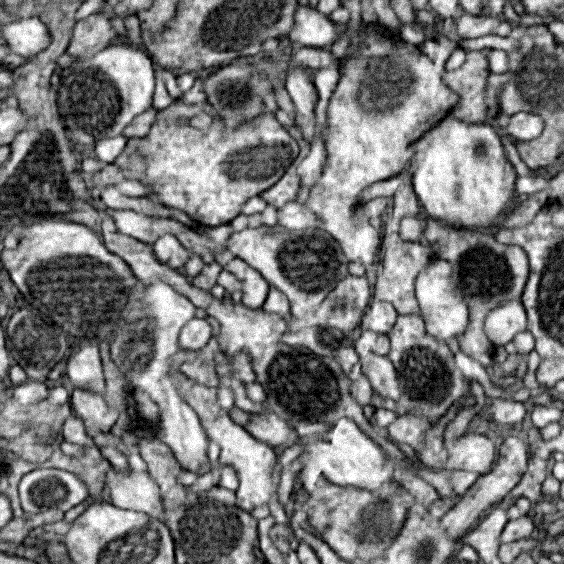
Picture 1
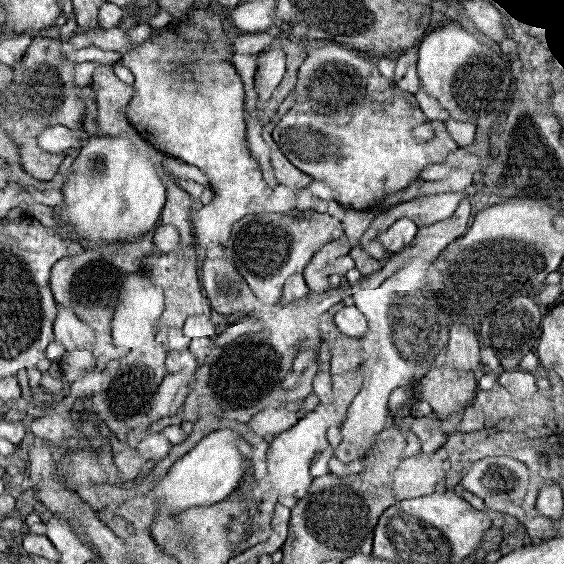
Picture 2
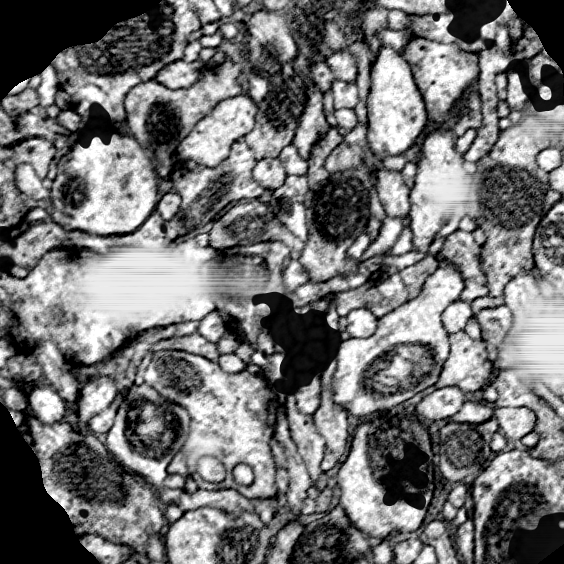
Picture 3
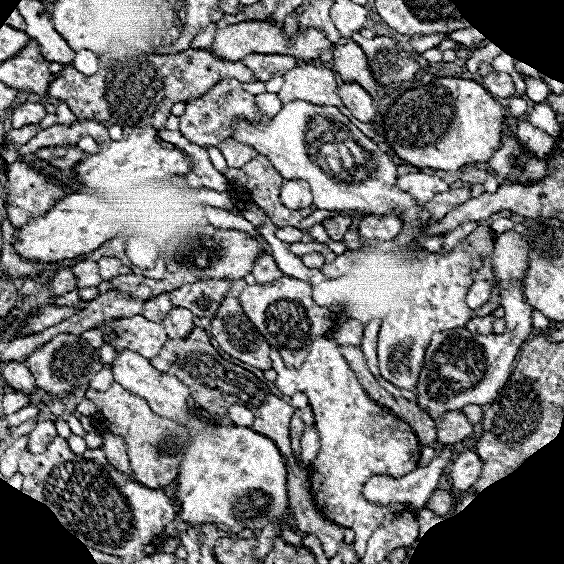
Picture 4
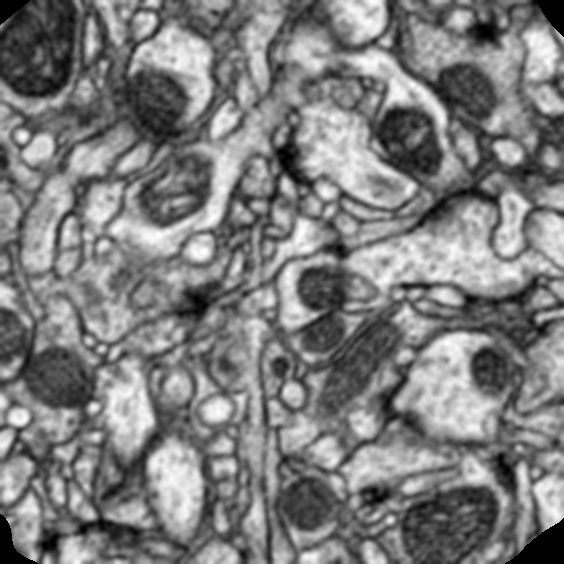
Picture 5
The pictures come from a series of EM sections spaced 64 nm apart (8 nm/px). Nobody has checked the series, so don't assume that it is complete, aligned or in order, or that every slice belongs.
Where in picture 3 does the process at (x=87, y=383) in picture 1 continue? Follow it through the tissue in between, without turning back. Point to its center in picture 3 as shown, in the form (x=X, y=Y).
(x=442, y=403)

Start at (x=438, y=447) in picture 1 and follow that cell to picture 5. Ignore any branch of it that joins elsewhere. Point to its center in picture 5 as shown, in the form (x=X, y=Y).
(x=227, y=488)

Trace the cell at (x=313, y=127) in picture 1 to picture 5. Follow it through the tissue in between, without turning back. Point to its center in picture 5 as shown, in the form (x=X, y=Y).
(x=464, y=140)

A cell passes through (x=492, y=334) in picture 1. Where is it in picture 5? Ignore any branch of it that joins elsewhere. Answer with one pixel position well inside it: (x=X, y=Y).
(x=410, y=486)

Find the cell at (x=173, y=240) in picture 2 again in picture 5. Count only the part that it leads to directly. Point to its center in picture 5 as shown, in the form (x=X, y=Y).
(x=407, y=355)

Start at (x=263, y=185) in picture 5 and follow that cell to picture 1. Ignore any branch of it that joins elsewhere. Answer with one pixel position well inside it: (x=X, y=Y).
(x=168, y=250)

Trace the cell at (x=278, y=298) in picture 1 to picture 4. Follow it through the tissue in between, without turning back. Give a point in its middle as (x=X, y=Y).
(x=264, y=270)

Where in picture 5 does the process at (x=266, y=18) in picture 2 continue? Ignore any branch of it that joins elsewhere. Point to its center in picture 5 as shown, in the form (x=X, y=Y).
(x=509, y=154)

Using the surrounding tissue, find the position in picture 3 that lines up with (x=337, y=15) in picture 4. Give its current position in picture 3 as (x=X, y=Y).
(x=522, y=412)

